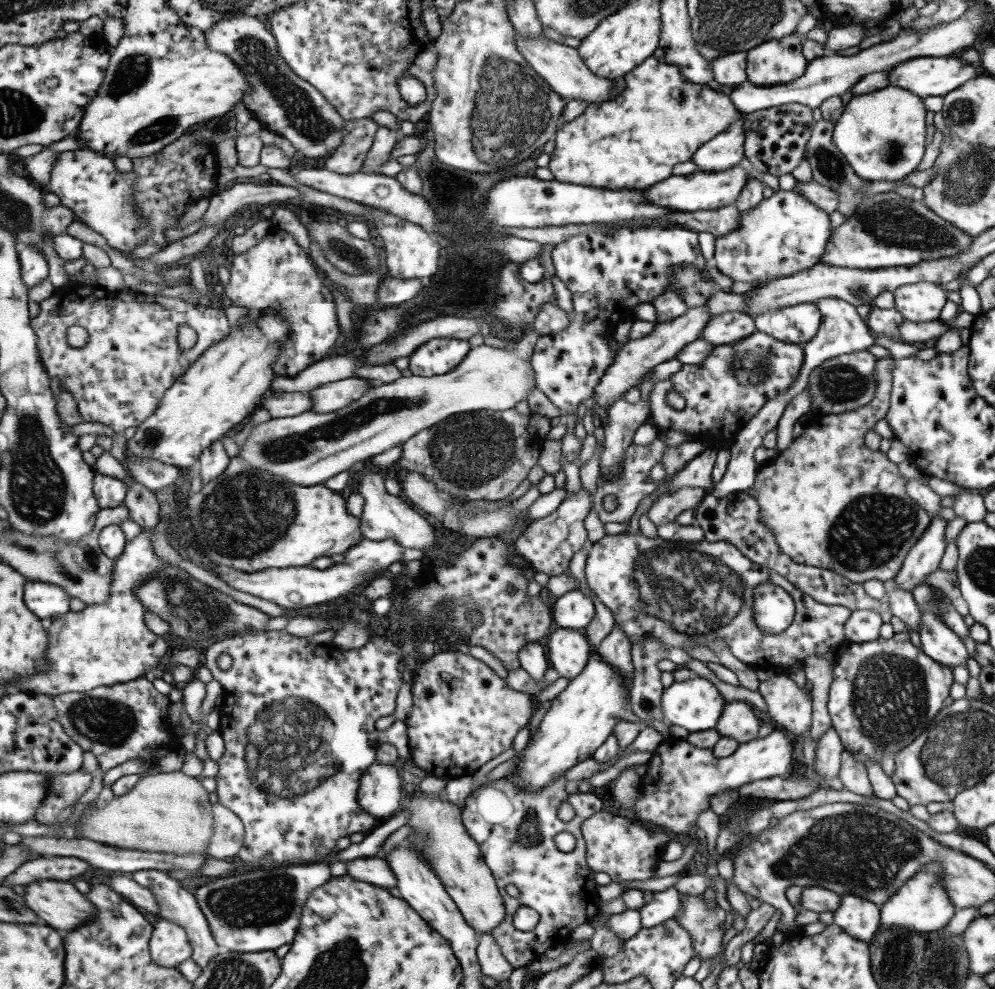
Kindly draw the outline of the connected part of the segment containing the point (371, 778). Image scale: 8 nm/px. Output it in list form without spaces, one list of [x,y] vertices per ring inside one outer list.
[[[375,762],[373,768],[369,768],[363,774],[363,784],[359,792],[361,806],[371,814],[373,818],[387,820],[397,816],[397,810],[401,806],[401,766],[383,766],[383,762]]]

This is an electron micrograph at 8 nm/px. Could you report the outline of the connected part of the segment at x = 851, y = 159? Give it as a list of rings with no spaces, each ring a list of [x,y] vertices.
[[[887,86],[869,94],[851,96],[833,126],[833,144],[865,182],[897,182],[915,172],[923,156],[925,104],[909,90]]]

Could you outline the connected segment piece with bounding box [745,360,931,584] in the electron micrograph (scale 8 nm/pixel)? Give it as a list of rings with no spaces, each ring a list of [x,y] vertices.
[[[893,360],[875,362],[873,376],[877,386],[869,404],[841,414],[809,416],[803,434],[795,438],[787,450],[779,452],[769,466],[759,466],[755,484],[745,490],[759,504],[759,520],[771,528],[775,542],[779,544],[779,552],[795,564],[833,570],[855,584],[867,580],[893,580],[905,560],[905,554],[917,544],[931,524],[931,516],[927,516],[927,512],[907,496],[907,478],[899,472],[899,466],[889,462],[885,452],[863,446],[865,432],[885,420],[891,402],[893,366]]]

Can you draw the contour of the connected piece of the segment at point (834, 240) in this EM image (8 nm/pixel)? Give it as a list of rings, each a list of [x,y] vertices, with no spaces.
[[[897,192],[865,196],[855,204],[855,212],[835,228],[825,244],[825,252],[819,262],[837,268],[907,268],[925,260],[951,258],[969,248],[973,238],[947,220],[933,214],[923,202],[907,200]]]

